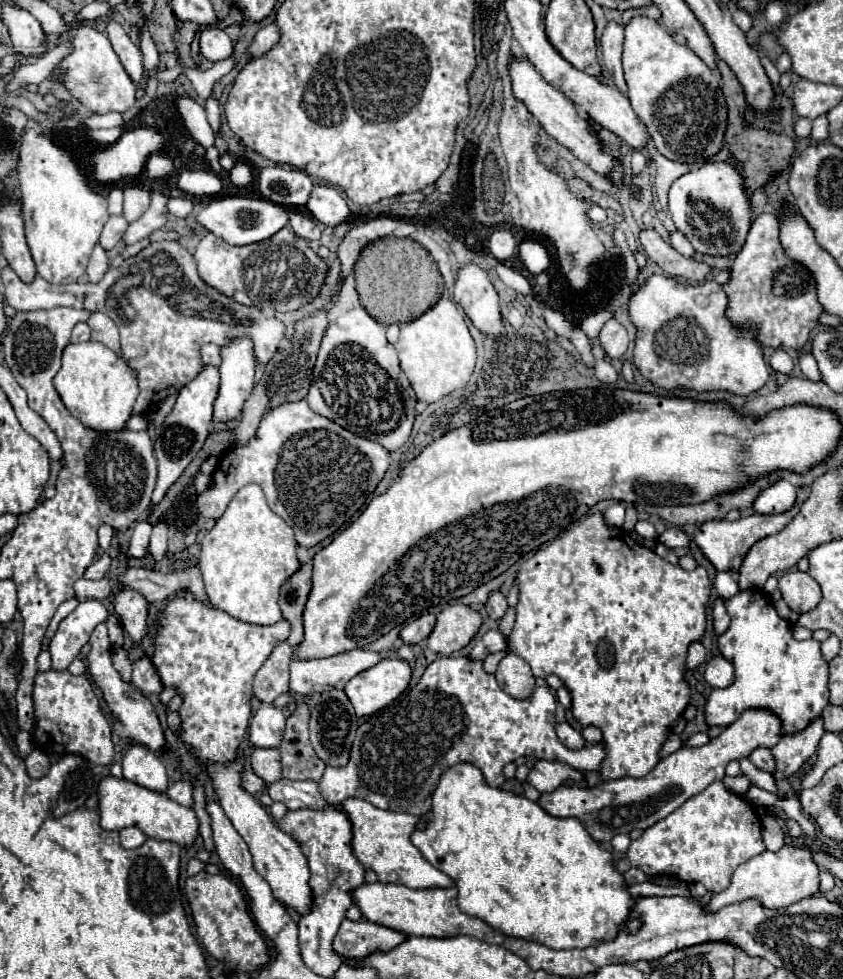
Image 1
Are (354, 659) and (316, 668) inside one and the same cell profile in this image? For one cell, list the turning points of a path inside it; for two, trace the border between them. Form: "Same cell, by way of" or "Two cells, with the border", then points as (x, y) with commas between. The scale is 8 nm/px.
Same cell, by way of (328, 669)

